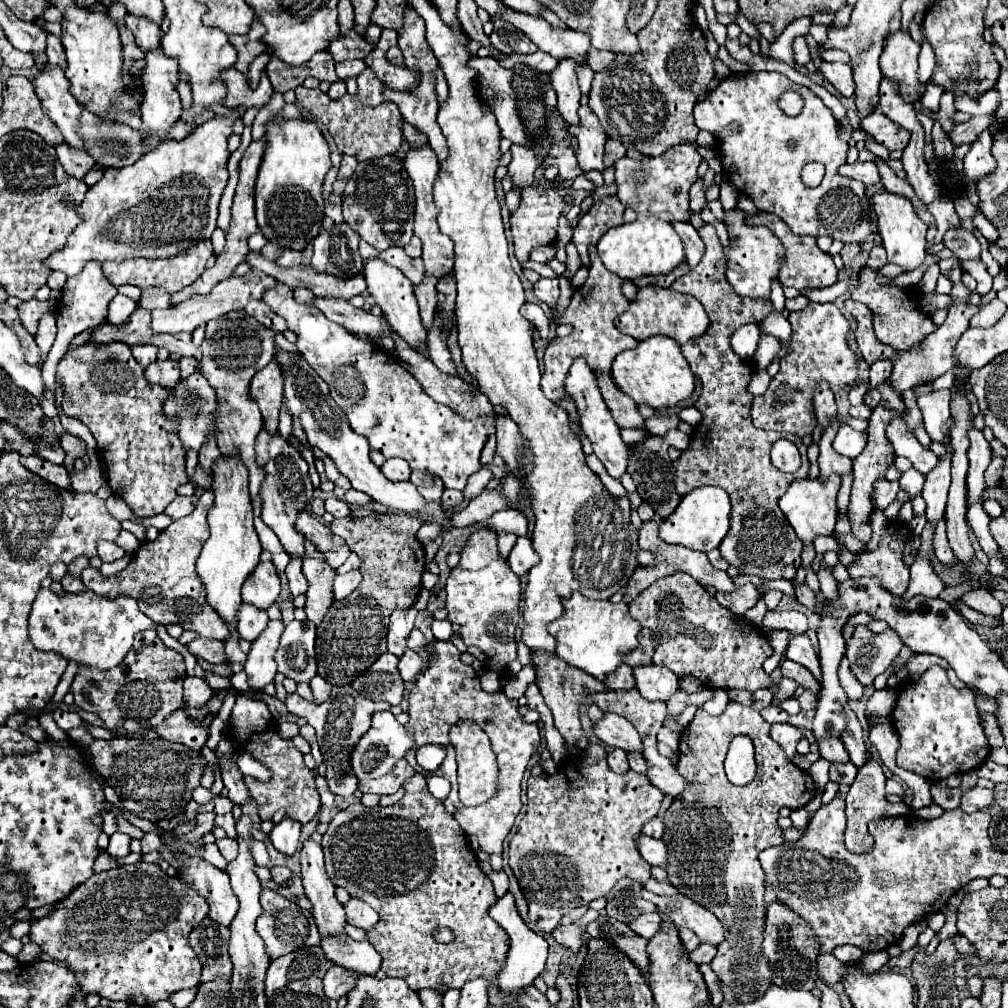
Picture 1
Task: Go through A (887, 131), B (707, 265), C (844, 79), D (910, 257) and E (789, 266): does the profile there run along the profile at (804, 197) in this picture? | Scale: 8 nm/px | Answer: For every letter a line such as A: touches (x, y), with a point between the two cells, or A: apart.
A: apart
B: apart
C: apart
D: touches (873, 215)
E: touches (787, 224)

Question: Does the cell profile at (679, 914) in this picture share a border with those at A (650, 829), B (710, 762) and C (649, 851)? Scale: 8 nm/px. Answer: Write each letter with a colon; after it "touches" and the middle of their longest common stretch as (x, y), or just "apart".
A: apart
B: touches (709, 911)
C: apart

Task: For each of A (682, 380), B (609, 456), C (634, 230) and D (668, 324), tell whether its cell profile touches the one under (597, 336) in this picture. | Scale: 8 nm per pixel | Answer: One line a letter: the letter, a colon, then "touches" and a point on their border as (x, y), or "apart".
A: touches (619, 353)
B: touches (569, 370)
C: touches (605, 265)
D: touches (619, 329)

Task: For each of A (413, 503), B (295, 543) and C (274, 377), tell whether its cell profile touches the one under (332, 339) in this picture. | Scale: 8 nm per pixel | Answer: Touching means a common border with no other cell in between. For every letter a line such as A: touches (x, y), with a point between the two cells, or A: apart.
A: touches (335, 401)
B: apart
C: apart

